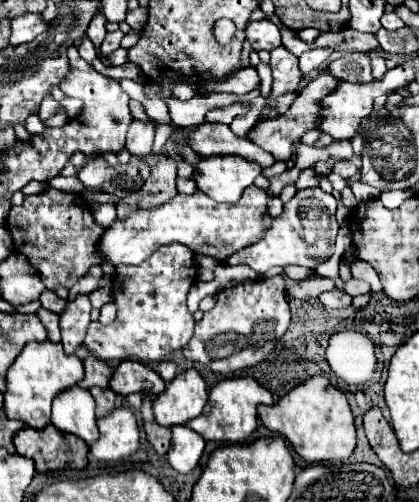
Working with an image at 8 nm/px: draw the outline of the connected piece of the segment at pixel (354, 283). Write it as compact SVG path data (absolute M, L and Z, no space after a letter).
M349 280L349 282L345 282L345 288L343 288L349 296L359 296L359 294L369 294L371 292L371 286L367 284L367 282L363 282L363 280Z

